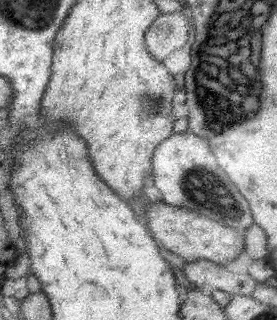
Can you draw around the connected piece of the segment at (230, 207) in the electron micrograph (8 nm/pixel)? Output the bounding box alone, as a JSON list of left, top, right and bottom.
[152,132,253,230]

